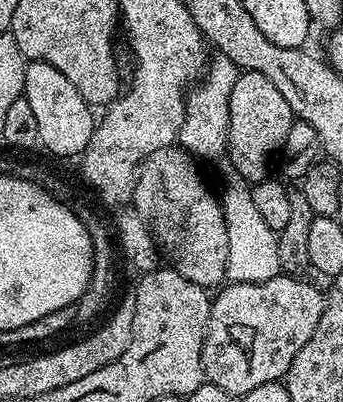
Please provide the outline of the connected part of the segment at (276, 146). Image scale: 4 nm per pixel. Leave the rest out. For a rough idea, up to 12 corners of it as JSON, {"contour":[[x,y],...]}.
{"contour":[[262,73],[230,93],[227,162],[249,185],[269,178],[294,116]]}

